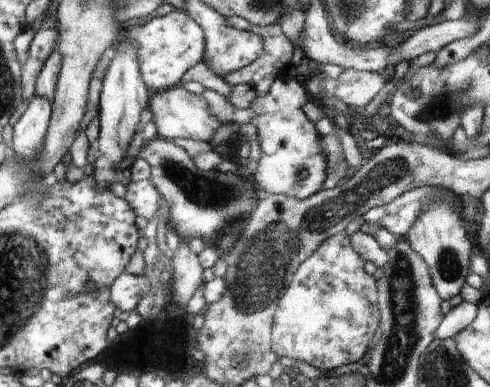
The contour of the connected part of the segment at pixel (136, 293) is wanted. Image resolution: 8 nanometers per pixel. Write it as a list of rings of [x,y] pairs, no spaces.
[[[125,272],[113,282],[112,302],[117,303],[120,312],[133,311],[137,304],[149,293],[150,281],[145,275],[134,275]]]

